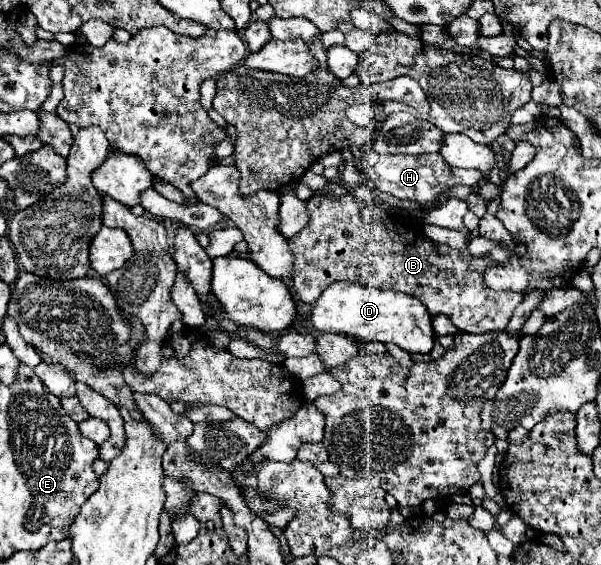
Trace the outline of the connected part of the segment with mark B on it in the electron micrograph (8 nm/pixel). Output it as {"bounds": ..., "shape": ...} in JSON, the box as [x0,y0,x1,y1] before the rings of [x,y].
{"bounds":[288,192,524,332],"shape":[[[350,192],[336,200],[312,196],[306,202],[306,206],[310,210],[308,226],[304,230],[300,230],[294,238],[288,240],[290,250],[294,254],[292,286],[302,302],[314,304],[320,298],[320,294],[324,292],[324,288],[328,288],[334,282],[346,280],[346,282],[354,282],[354,284],[364,284],[364,286],[382,288],[382,290],[396,290],[396,292],[416,296],[428,308],[428,312],[432,316],[438,316],[438,314],[448,316],[460,332],[486,332],[486,330],[504,330],[512,318],[516,304],[520,304],[524,298],[524,294],[520,294],[520,292],[490,290],[482,278],[484,270],[470,268],[472,260],[478,260],[478,258],[488,260],[488,254],[472,256],[468,248],[458,250],[458,248],[448,248],[444,244],[436,244],[422,232],[422,222],[416,218],[412,222],[412,216],[408,216],[408,214],[400,214],[400,212],[392,214],[392,212],[382,210],[384,218],[366,220],[360,214],[360,208],[368,206],[368,204]]]}

